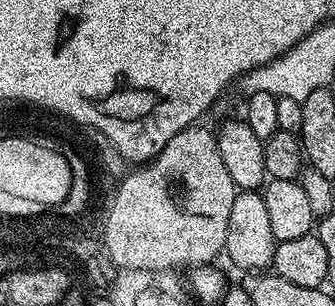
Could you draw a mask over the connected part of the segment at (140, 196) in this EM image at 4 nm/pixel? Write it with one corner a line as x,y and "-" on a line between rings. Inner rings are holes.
192,125
178,131
165,145
165,153
155,156
159,162
157,167
148,169
146,165
131,169
118,180
119,188
111,199
107,215
102,220
107,227
107,242
110,247
110,258
116,268
124,267
127,271
139,271
143,267
143,255
160,263
163,267
202,267
214,264
218,255
224,254
229,233
229,212
233,210
233,201
237,188
233,177
225,170
221,162
221,152
217,149
214,130
206,131
203,125
-
167,175
171,179
187,181
187,199
203,199
203,201
187,201
187,213
175,207
167,197

